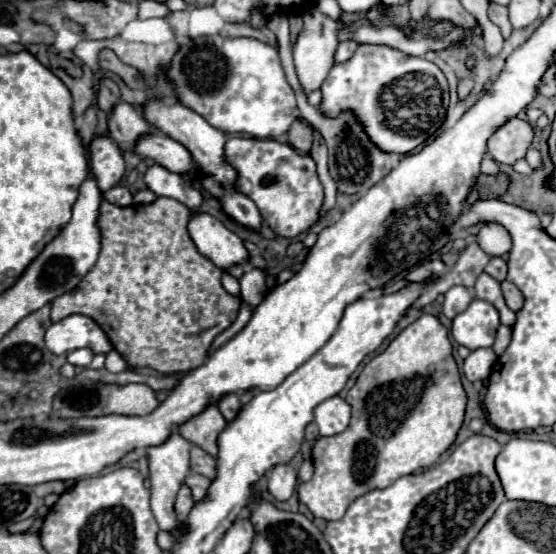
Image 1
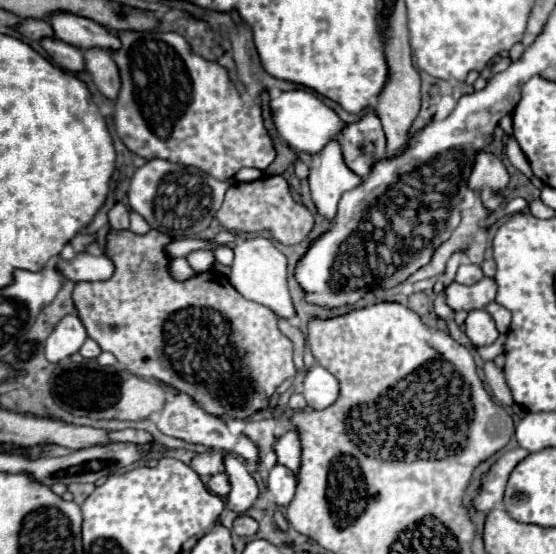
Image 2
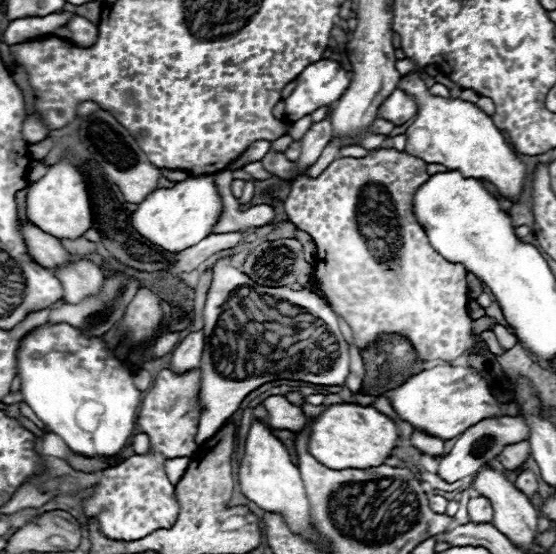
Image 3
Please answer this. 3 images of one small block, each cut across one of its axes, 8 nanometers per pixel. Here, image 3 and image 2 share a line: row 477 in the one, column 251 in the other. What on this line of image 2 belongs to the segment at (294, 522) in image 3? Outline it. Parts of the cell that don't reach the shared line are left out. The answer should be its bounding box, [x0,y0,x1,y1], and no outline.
[230,238,296,318]

